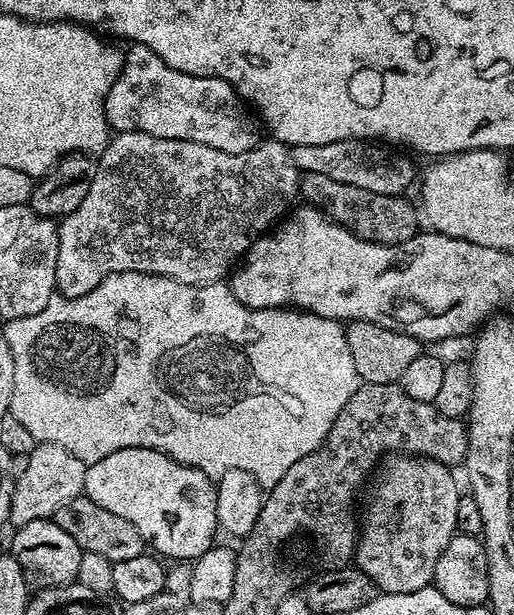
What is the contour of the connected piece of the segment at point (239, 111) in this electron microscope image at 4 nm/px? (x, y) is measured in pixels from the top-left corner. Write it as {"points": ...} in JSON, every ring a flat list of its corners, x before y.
{"points":[[132,44,127,48,120,74,104,101,104,115,113,131,137,130,166,140,194,140,235,154,248,152,258,145,257,119,226,80,178,72,178,68,170,68,166,60,145,46]]}

